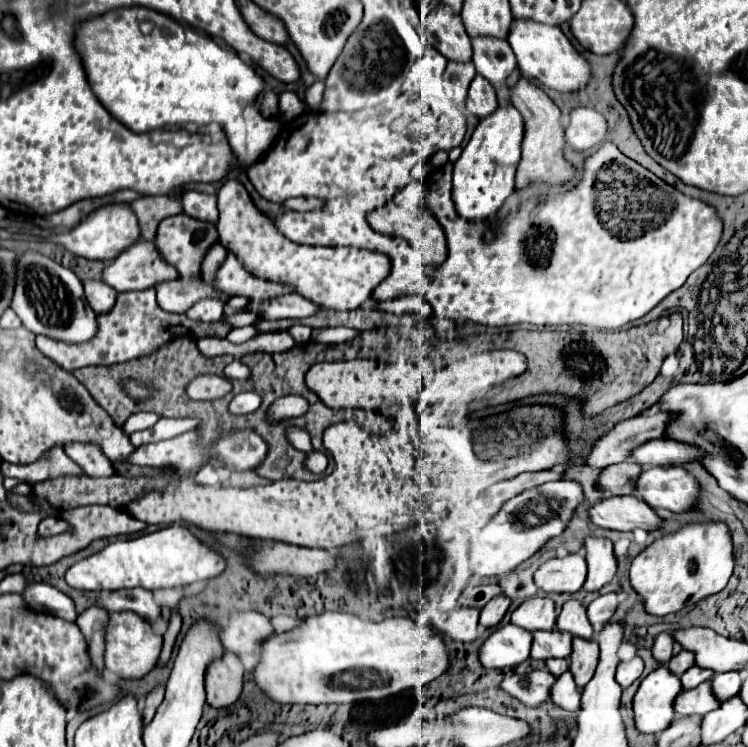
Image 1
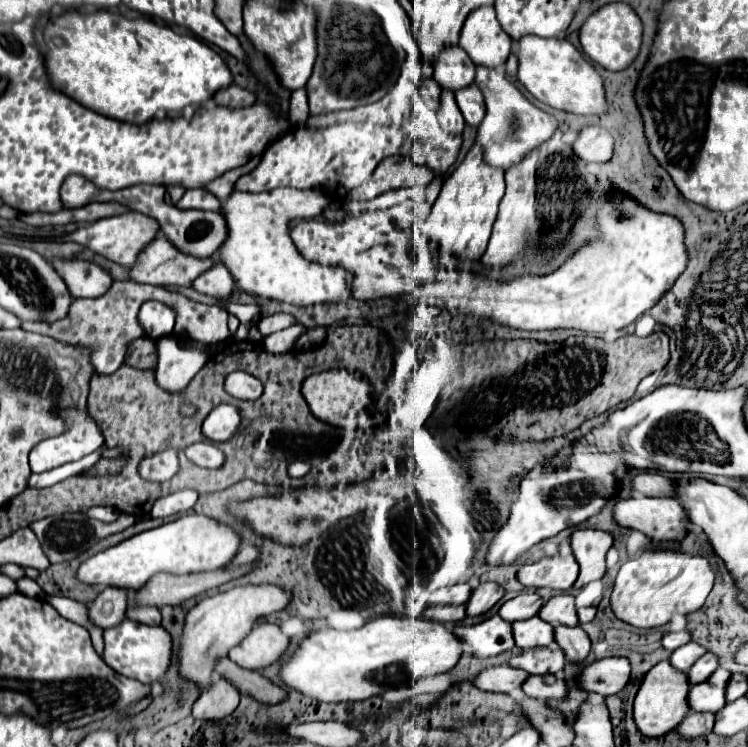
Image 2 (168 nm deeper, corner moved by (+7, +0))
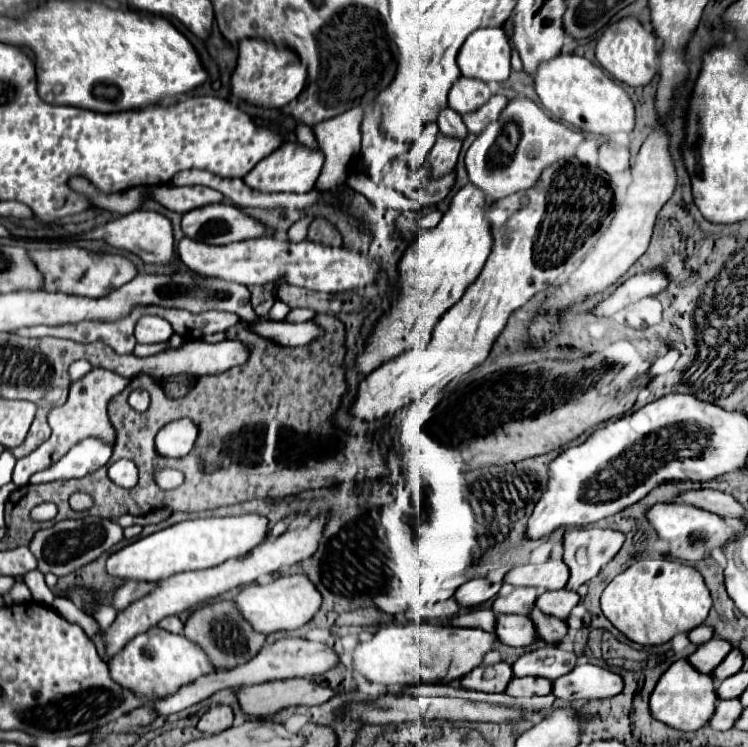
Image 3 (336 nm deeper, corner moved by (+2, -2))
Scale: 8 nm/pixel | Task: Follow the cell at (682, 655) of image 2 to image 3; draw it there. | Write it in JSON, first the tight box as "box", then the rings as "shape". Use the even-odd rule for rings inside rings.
{"box":[687,638,731,674],"shape":[[[711,638],[709,642],[701,644],[687,660],[701,672],[707,672],[711,674],[719,664],[721,660],[731,652],[731,642],[729,640],[723,640],[723,638]]]}

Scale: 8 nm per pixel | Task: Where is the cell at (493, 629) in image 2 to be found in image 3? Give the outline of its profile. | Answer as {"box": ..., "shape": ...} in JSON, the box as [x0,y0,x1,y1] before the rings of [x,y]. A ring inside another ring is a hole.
{"box":[449,610,495,632],"shape":[[[471,610],[471,612],[463,612],[463,614],[449,618],[449,624],[459,626],[459,628],[481,628],[481,630],[495,632],[493,618],[495,614],[491,610]]]}

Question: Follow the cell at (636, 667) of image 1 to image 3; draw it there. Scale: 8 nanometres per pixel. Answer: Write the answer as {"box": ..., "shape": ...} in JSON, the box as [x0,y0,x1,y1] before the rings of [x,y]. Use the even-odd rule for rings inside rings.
{"box":[553,664,623,702],"shape":[[[593,664],[575,666],[573,672],[553,680],[553,694],[567,702],[613,698],[623,690],[623,678]]]}

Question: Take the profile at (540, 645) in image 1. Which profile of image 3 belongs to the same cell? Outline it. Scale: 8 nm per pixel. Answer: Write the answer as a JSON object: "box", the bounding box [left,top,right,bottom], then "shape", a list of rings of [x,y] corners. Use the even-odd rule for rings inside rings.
{"box":[495,614,535,646],"shape":[[[495,614],[497,636],[507,646],[529,646],[535,642],[535,626],[529,616],[521,614]]]}

